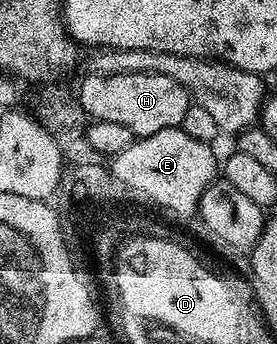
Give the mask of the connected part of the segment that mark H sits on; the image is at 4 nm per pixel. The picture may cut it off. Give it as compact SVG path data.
M94 73L82 76L81 90L78 91L76 100L79 108L86 118L107 123L120 123L133 133L134 138L155 135L155 131L175 129L183 123L183 114L191 104L191 98L182 85L175 83L167 75L158 73L124 73L123 75L95 75Z

